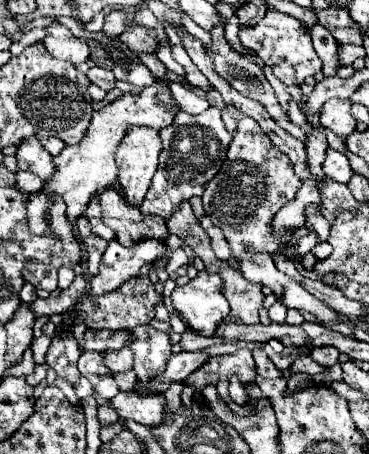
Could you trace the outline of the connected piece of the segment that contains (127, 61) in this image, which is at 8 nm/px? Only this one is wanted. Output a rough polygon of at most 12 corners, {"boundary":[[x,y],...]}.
{"boundary":[[71,16],[53,20],[85,38],[95,66],[141,88],[151,70],[119,38],[85,32]]}

